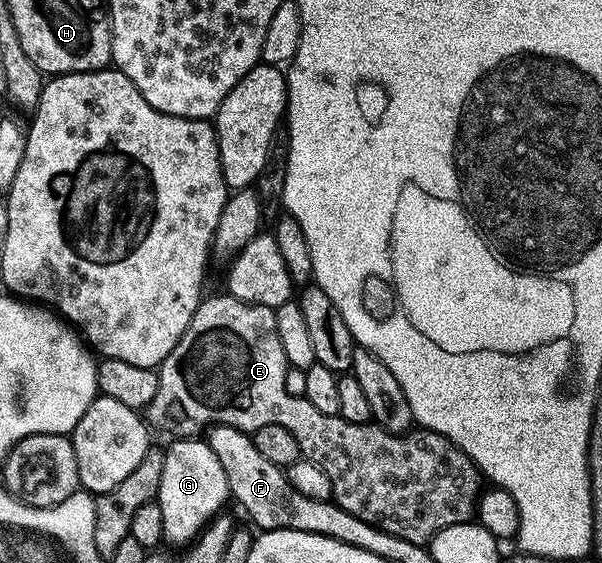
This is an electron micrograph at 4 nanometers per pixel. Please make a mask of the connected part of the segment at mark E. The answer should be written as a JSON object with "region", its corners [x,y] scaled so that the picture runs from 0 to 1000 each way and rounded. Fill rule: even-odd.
{"region":[[[380,522],[355,526],[350,533],[349,528],[337,531],[334,544],[326,551],[326,558],[312,579],[312,586],[306,593],[306,600],[299,600],[292,622],[269,645],[269,652],[262,661],[262,698],[246,726],[248,751],[257,762],[262,758],[271,760],[276,767],[284,767],[284,776],[289,778],[322,778],[352,760],[395,760],[402,767],[420,771],[439,764],[439,757],[472,757],[472,764],[480,764],[492,778],[492,785],[498,785],[502,815],[532,828],[532,835],[538,835],[538,842],[545,842],[545,856],[551,856],[553,893],[565,897],[571,906],[578,906],[578,913],[585,913],[585,920],[598,920],[598,927],[611,927],[611,934],[625,934],[625,941],[638,941],[638,948],[651,948],[658,956],[671,956],[671,963],[708,970],[724,956],[724,948],[731,948],[751,934],[782,929],[789,922],[794,909],[794,892],[804,872],[804,847],[777,813],[777,806],[766,803],[749,782],[723,767],[709,767],[706,764],[683,764],[673,773],[661,773],[648,769],[623,750],[586,753],[573,746],[570,739],[537,735],[535,730],[525,728],[525,721],[518,721],[518,714],[512,714],[507,703],[487,705],[483,700],[478,700],[478,691],[473,684],[477,659],[478,648],[475,645],[475,631],[472,629],[472,615],[465,607],[465,579],[458,572],[457,549],[445,544],[425,544],[412,536],[399,536],[390,526]]]}

